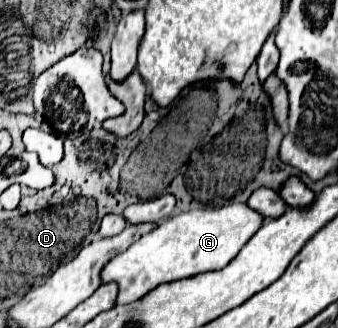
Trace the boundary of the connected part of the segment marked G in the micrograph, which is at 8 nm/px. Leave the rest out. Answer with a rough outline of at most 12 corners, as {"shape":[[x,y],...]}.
{"shape":[[242,202],[160,222],[102,270],[116,304],[220,270],[260,230]]}

